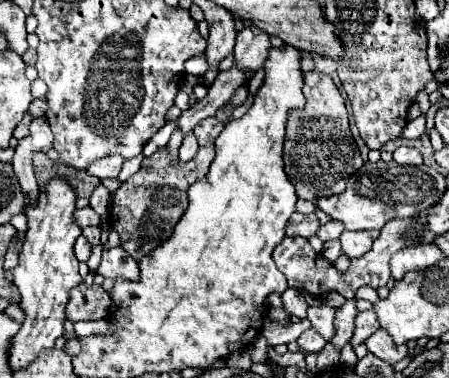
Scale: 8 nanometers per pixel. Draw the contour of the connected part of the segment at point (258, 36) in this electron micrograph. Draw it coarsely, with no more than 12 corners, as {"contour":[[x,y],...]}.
{"contour":[[252,25],[240,29],[234,65],[248,75],[266,61],[268,33]]}

